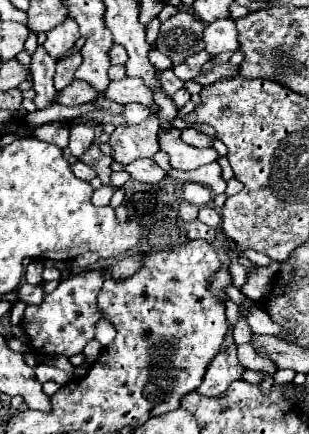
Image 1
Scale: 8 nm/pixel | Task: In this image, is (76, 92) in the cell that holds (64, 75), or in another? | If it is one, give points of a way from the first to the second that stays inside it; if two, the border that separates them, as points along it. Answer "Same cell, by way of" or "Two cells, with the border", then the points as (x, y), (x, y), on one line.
Two cells, with the border (60, 91), (66, 89), (66, 86), (69, 86), (75, 80), (75, 78)

